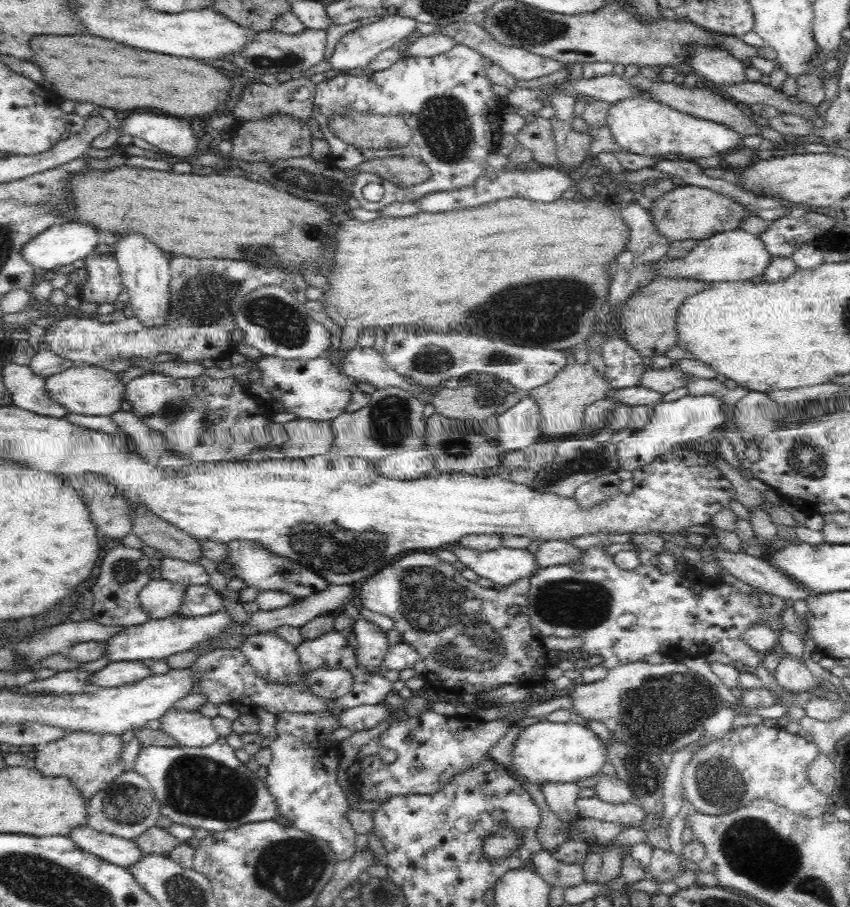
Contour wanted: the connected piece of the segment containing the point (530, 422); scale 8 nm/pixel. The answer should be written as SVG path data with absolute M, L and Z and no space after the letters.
M526 393L513 407L497 415L497 443L504 452L519 451L541 436L539 408Z

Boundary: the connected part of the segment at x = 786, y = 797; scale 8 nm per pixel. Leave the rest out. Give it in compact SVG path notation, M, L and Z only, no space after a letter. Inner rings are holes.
M763 724L731 729L731 731L728 732L728 734L725 734L720 740L708 743L704 748L698 750L693 758L687 763L684 774L682 774L681 777L683 798L686 798L686 800L692 804L694 810L710 816L728 814L728 812L734 812L734 810L740 807L748 806L752 800L766 799L771 800L773 803L779 804L780 806L787 808L790 812L796 813L804 818L816 818L816 816L820 816L820 814L830 811L834 803L833 798L829 798L825 794L822 794L807 778L807 767L816 760L818 752L819 748L816 746L816 743L806 742L805 735L802 735L801 733L790 733L786 732L785 729L776 730L776 728L766 728Z

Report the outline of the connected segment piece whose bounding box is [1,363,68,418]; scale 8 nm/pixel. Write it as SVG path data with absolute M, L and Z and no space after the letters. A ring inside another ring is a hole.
M6 363L1 368L1 375L12 405L52 418L62 418L67 414L68 410L53 402L45 391L46 377L36 376L28 365Z

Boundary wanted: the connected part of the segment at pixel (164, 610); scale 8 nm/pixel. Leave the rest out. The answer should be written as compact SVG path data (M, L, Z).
M164 578L150 579L139 590L140 606L151 620L166 619L180 610L186 586Z

